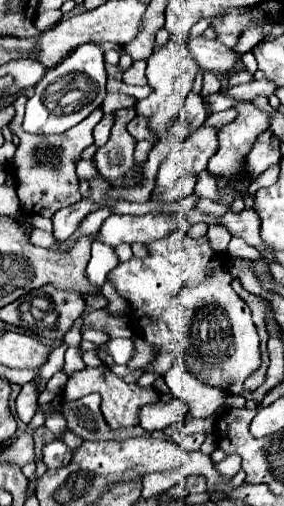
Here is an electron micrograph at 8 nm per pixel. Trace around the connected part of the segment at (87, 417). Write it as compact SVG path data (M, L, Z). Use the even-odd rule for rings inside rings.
M97 393L85 395L77 401L65 401L61 395L53 399L55 413L63 415L67 429L87 441L125 441L129 437L151 437L143 427L121 427L111 429L99 409L101 397Z

